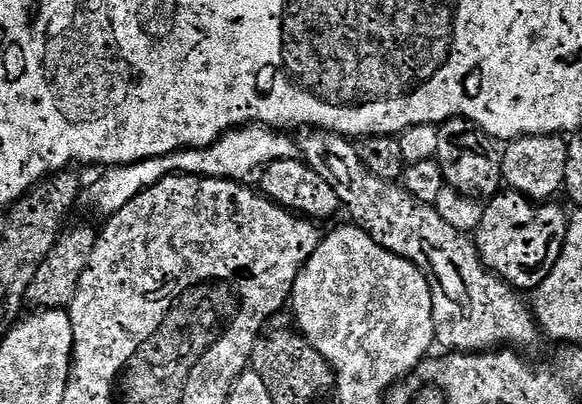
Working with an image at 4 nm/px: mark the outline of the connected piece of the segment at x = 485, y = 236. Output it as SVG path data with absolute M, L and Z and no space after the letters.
M508 188L491 195L487 202L492 206L492 210L483 207L488 218L478 218L475 223L475 253L484 250L484 254L488 254L488 262L492 262L492 271L494 267L500 266L496 274L504 270L504 266L512 266L512 262L516 262L516 266L520 266L520 262L528 262L531 271L535 271L545 261L550 242L548 238L544 239L544 226L540 223L539 212L532 207L535 206L533 199Z

